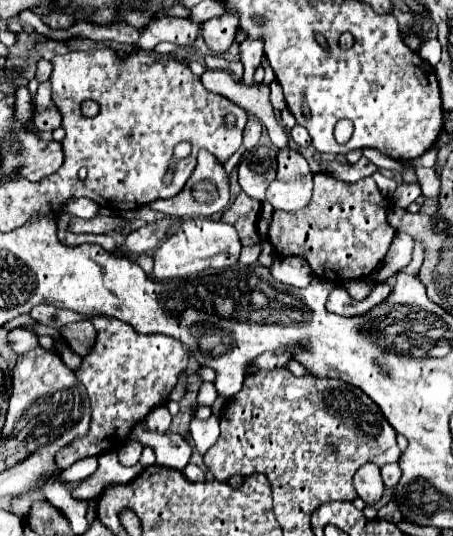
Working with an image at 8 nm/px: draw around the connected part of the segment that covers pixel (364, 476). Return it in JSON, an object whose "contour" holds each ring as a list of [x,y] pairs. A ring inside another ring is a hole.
{"contour":[[[365,463],[353,477],[353,485],[359,493],[359,497],[367,503],[367,505],[373,505],[381,499],[383,491],[385,491],[385,485],[381,481],[381,471],[377,465],[373,463]]]}

